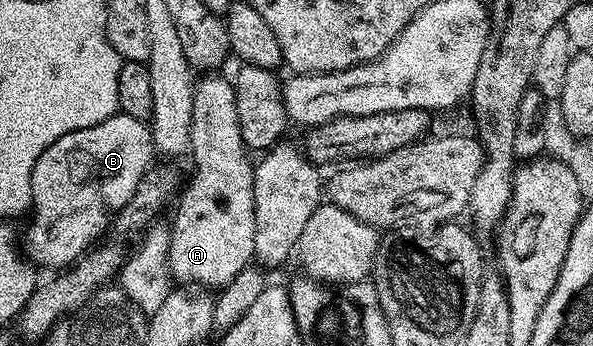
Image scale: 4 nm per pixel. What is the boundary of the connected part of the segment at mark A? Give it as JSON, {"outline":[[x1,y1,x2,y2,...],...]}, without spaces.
{"outline":[[213,73,198,78,193,89,193,112,189,126,193,176,186,187,184,184,176,200,177,216,171,222,169,234,169,274,178,284,196,285,201,289,226,287,243,268,250,266,255,249,254,164,251,159,249,163,251,155,239,133,237,94,233,91,232,82,228,78,220,79,219,76]]}

